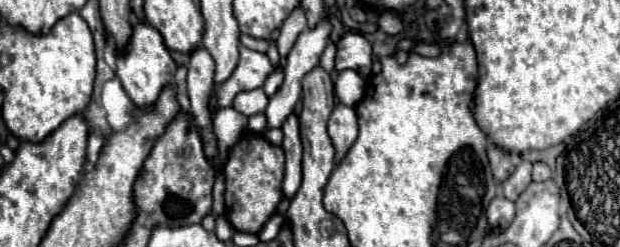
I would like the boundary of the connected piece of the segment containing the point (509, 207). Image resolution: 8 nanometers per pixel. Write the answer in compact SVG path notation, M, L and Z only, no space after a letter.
M503 195L495 197L491 201L491 205L487 207L487 219L489 219L489 227L491 229L507 227L513 217L515 217L515 203L505 199Z

